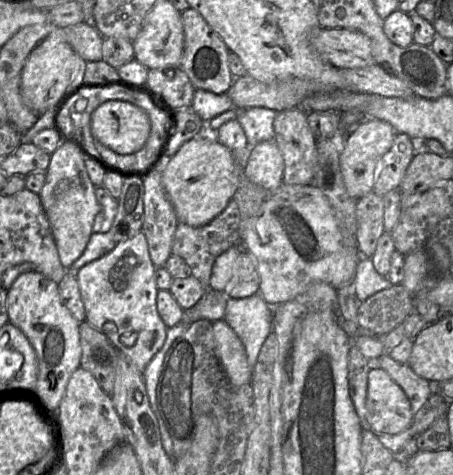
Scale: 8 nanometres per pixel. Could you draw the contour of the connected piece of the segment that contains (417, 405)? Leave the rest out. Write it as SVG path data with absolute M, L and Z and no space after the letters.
M388 352L374 362L374 365L385 370L404 391L410 401L413 416L415 416L433 394L433 384L418 376L408 364L393 360Z

